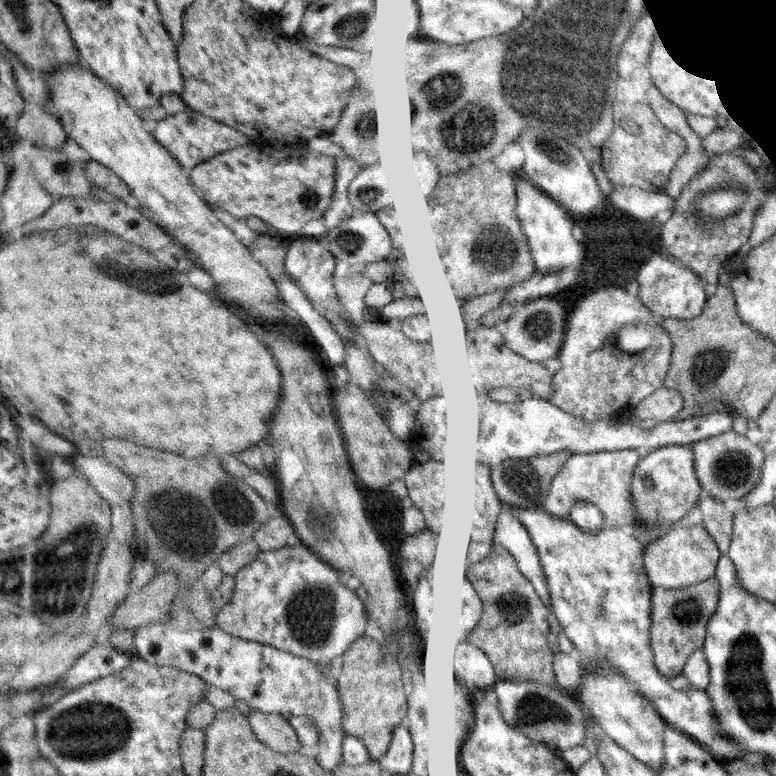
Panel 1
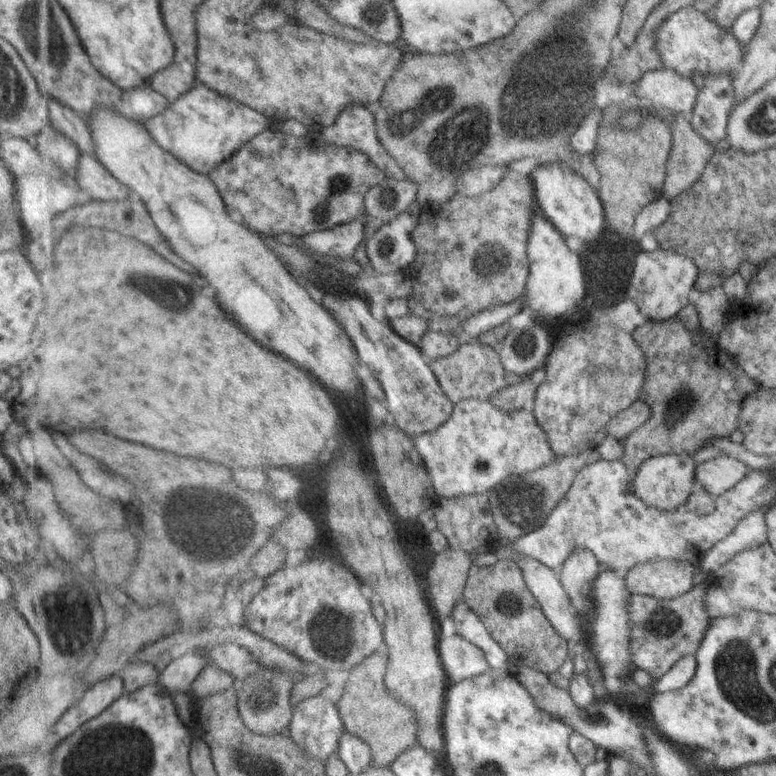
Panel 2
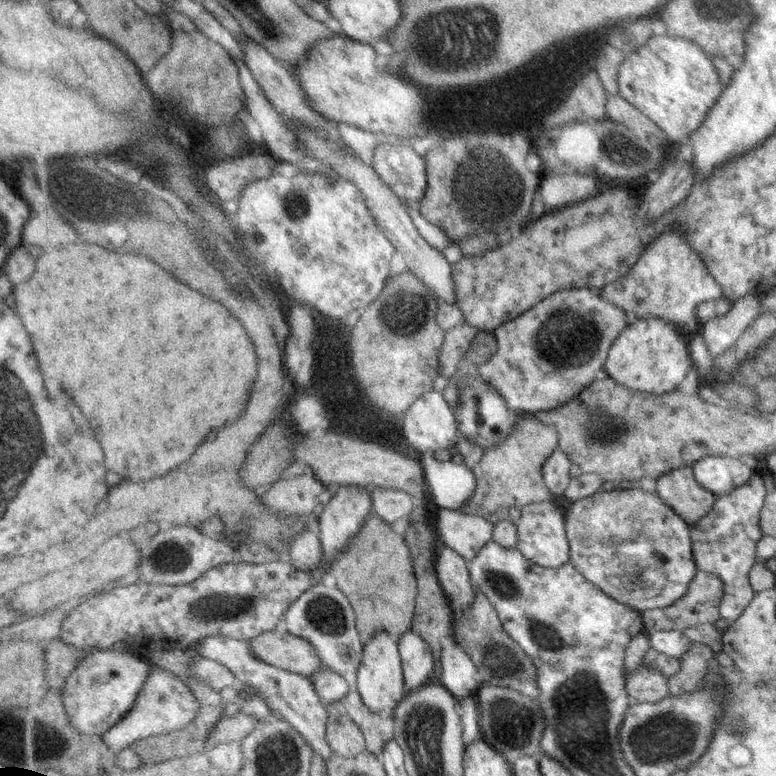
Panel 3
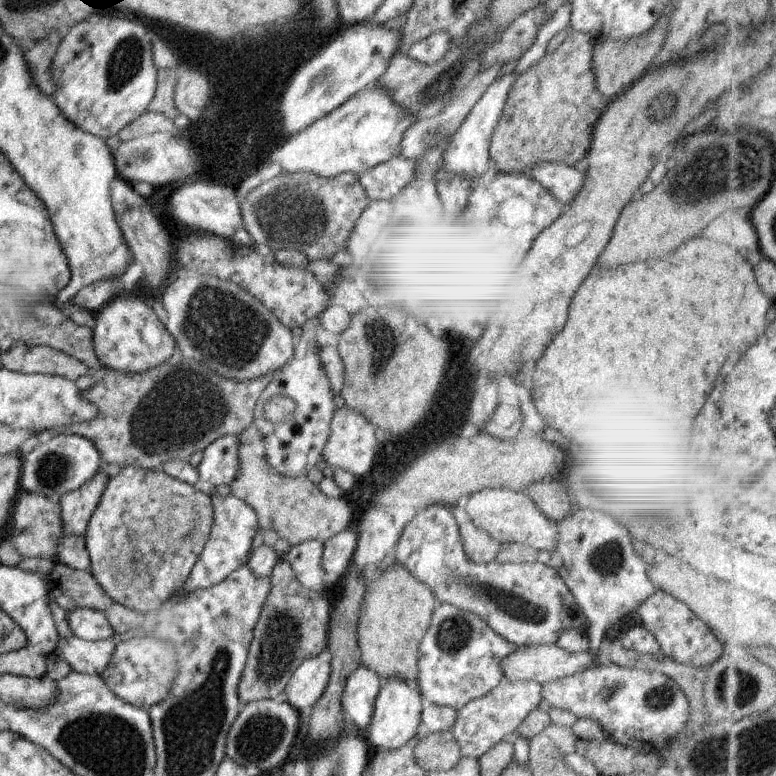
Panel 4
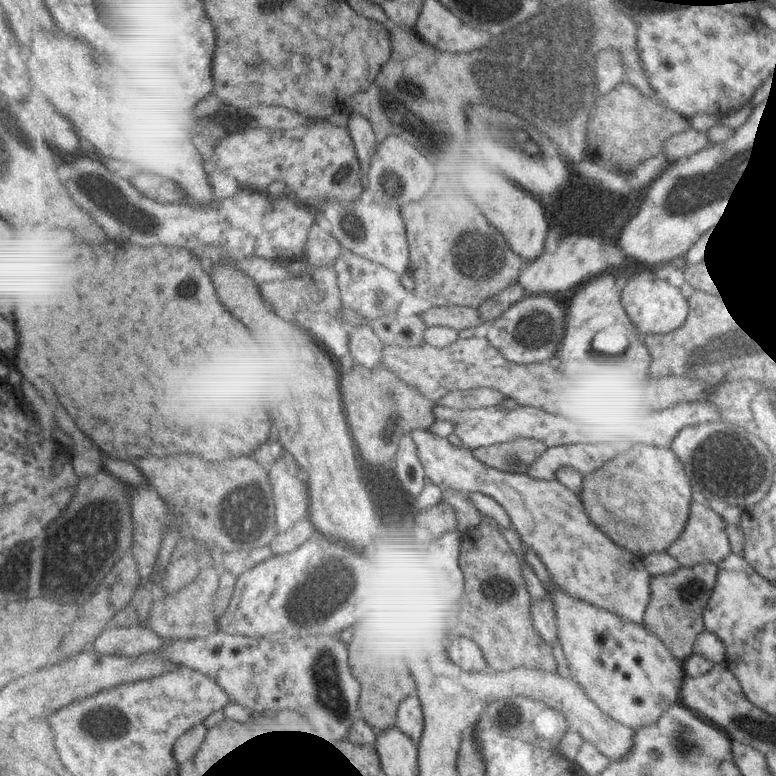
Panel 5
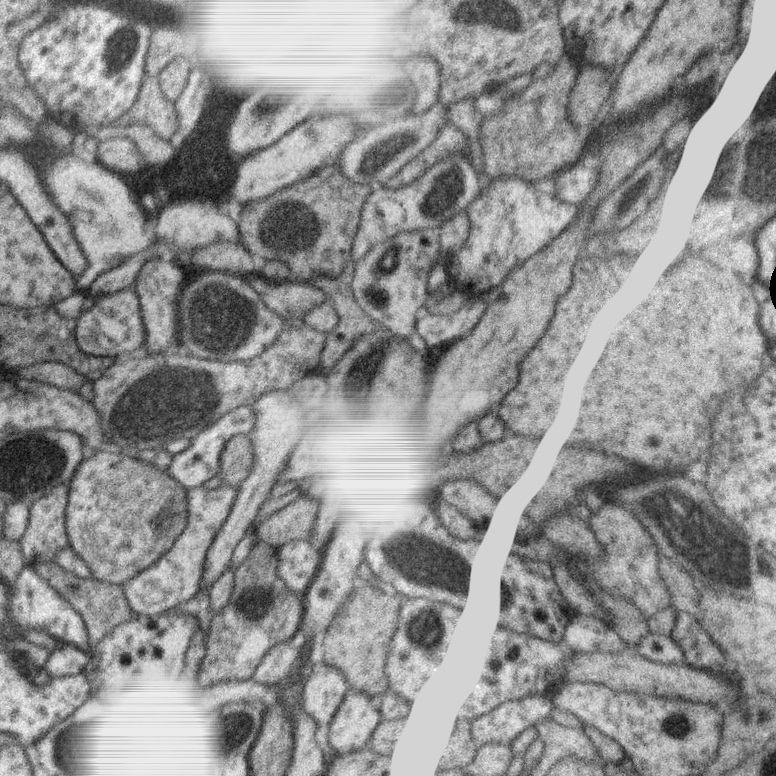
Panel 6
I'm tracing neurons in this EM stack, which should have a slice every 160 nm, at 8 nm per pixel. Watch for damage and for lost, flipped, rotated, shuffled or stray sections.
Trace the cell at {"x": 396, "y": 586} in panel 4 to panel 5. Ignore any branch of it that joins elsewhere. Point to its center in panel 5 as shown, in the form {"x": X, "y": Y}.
{"x": 378, "y": 659}

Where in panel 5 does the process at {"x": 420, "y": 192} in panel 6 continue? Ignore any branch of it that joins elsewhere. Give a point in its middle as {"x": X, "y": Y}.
{"x": 376, "y": 231}

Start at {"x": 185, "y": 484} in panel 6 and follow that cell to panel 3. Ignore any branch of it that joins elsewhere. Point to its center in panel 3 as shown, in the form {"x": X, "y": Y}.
{"x": 556, "y": 470}

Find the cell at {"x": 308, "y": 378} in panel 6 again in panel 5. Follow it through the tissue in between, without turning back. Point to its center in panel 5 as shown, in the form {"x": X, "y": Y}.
{"x": 474, "y": 398}

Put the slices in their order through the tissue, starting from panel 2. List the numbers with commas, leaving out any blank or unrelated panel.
2, 1, 5, 6, 4, 3

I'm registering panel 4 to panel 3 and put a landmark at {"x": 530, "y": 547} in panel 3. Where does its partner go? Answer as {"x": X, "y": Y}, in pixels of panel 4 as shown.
{"x": 244, "y": 550}

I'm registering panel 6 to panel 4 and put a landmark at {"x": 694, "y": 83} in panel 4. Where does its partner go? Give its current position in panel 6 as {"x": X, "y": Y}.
{"x": 682, "y": 78}

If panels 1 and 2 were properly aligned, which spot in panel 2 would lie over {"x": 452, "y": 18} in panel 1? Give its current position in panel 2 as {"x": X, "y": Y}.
{"x": 445, "y": 28}

